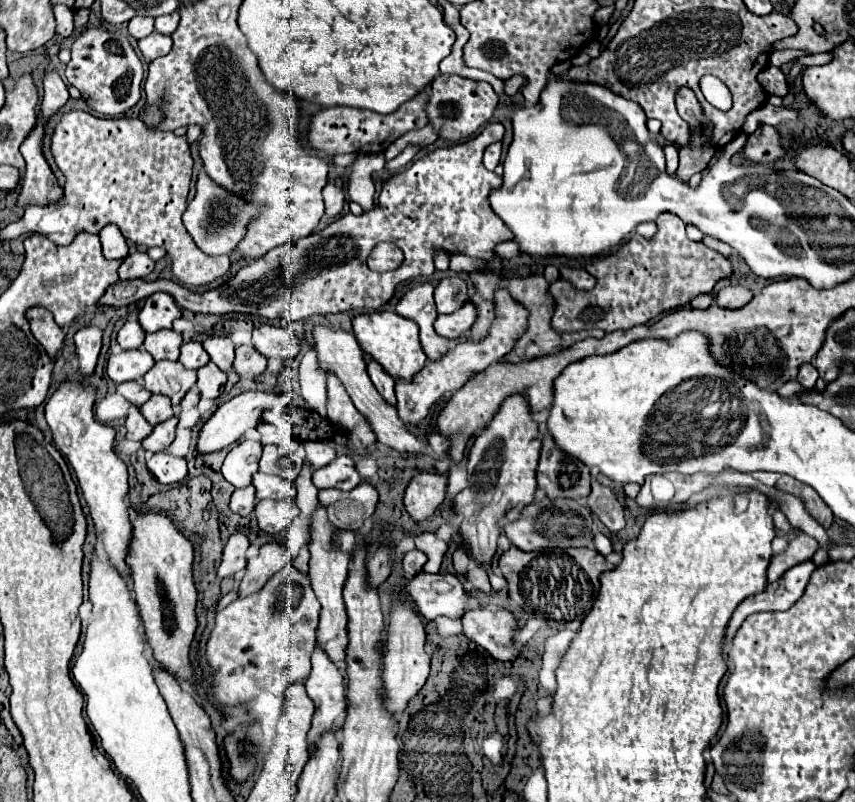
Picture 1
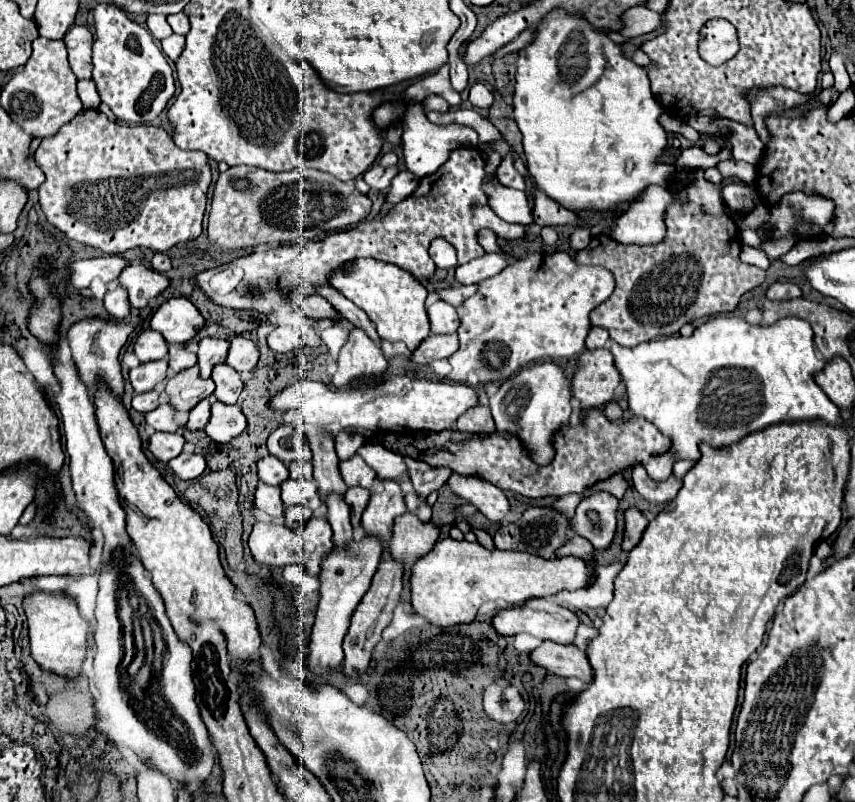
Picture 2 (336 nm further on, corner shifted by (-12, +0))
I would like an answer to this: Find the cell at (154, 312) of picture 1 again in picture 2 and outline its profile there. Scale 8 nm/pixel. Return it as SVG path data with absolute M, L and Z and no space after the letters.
M170 299L166 301L150 321L150 327L158 331L168 343L186 343L190 341L204 325L204 317L200 311L186 299Z

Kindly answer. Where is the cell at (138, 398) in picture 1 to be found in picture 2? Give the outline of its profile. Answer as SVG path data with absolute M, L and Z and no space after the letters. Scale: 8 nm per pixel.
M156 389L148 391L148 393L140 393L140 395L134 395L132 399L132 407L140 413L148 413L148 411L154 411L156 407L160 405L160 393Z

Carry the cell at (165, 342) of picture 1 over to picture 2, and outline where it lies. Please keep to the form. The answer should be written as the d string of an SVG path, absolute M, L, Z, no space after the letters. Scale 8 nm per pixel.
M172 347L168 351L168 359L170 359L170 369L174 373L180 373L180 371L196 365L196 355L186 351L186 349L182 349L182 347Z

